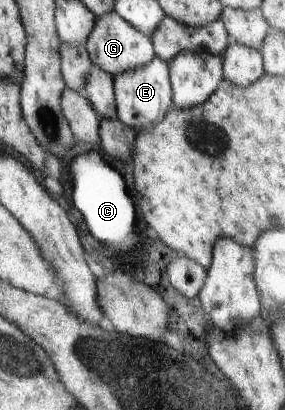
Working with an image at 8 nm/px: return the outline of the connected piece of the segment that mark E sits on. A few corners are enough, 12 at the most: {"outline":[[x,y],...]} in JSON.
{"outline":[[149,65],[114,76],[116,114],[136,132],[172,108],[171,71]]}

